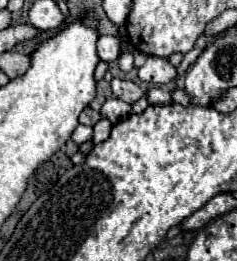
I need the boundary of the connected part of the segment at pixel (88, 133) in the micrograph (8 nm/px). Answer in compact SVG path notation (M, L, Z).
M79 124L71 134L71 142L75 142L75 144L83 144L83 142L87 142L91 138L93 138L93 128L91 126L83 126L83 124Z

